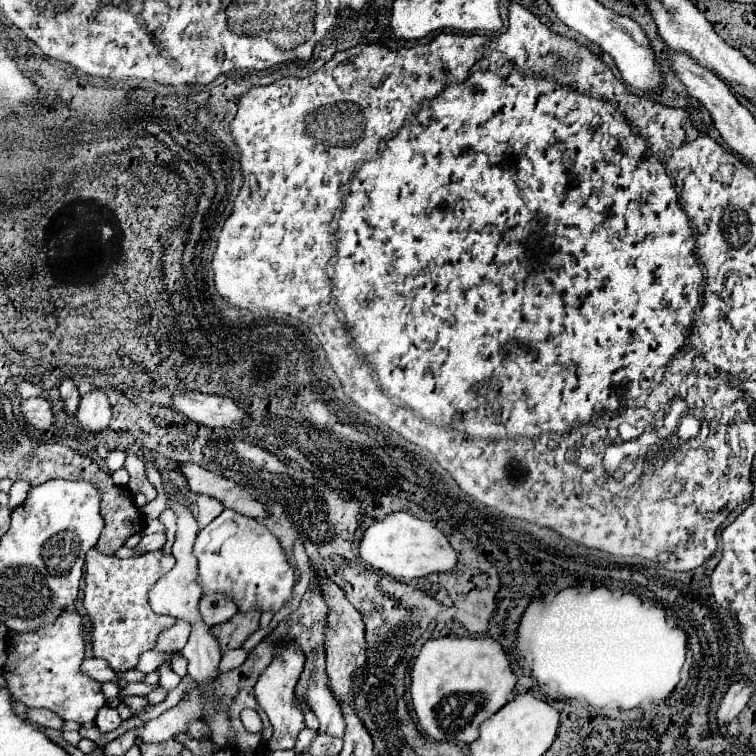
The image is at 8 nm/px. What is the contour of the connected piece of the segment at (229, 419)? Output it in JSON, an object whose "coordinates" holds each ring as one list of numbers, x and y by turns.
{"coordinates":[[184,392,176,394,172,400,172,408,184,412,190,420,204,426,232,426,248,422,248,414,230,398,210,396,200,392]]}

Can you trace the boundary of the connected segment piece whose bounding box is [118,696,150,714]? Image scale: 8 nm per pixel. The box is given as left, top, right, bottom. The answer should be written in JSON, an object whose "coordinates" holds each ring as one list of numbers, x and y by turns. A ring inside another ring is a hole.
{"coordinates":[[124,696,124,698,118,698,118,700,124,702,132,710,132,714,140,714,142,708,146,708,150,704,144,696]]}

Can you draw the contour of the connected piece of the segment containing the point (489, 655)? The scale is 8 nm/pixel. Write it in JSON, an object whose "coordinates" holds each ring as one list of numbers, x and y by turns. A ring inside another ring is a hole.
{"coordinates":[[432,638,412,668,410,696,424,734,434,740,458,740,470,744,478,738,480,724,496,714,512,696,516,676,504,648,484,638]]}

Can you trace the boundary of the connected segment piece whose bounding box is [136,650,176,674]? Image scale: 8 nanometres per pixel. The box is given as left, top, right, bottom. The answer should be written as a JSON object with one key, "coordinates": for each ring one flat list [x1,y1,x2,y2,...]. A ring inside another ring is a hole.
{"coordinates":[[150,650,150,652,144,652,142,656,140,656,140,662,138,662,138,670,140,672,146,672,146,674,150,674,150,672,154,672,154,670,158,670,164,662,172,662,172,658,174,658,176,654,162,654,162,652,156,652,156,650]]}

